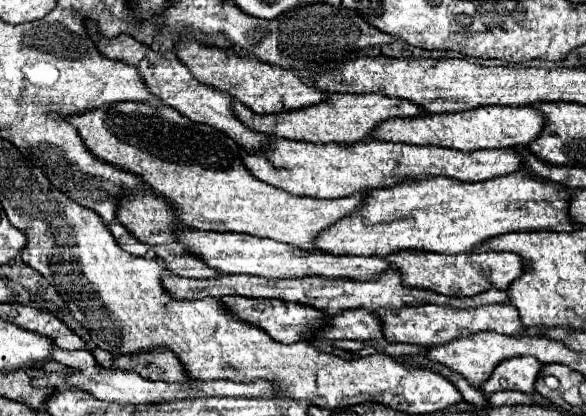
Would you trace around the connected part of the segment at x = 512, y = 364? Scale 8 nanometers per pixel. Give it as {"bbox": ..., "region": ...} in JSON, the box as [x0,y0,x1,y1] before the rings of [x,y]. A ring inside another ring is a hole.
{"bbox":[482,356,544,394],"region":[[[516,356],[516,360],[504,360],[504,364],[492,372],[492,380],[484,384],[482,392],[488,394],[498,390],[520,390],[532,394],[542,366],[544,364],[534,356]]]}

